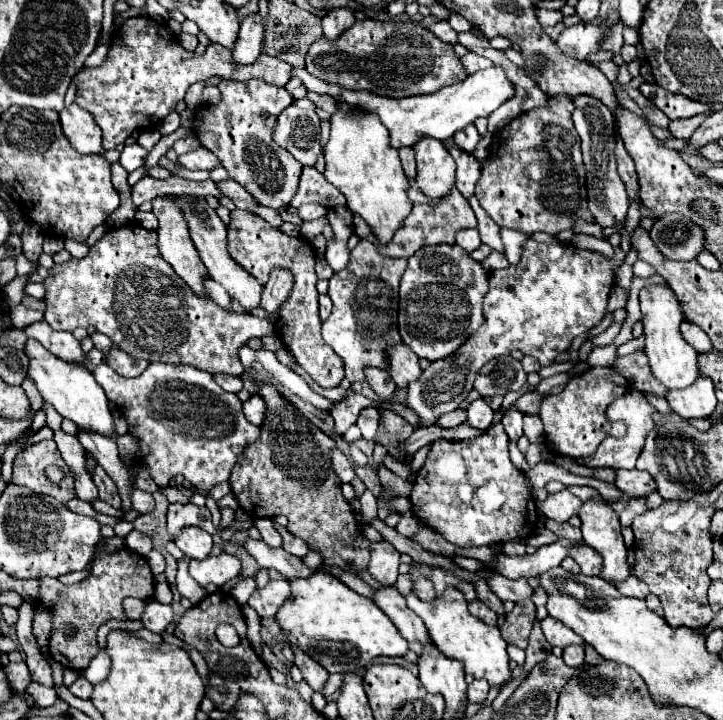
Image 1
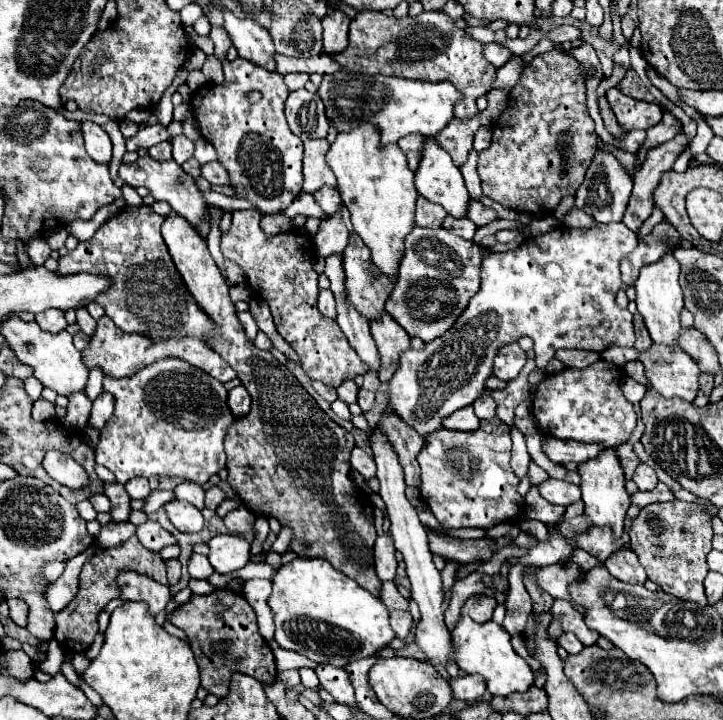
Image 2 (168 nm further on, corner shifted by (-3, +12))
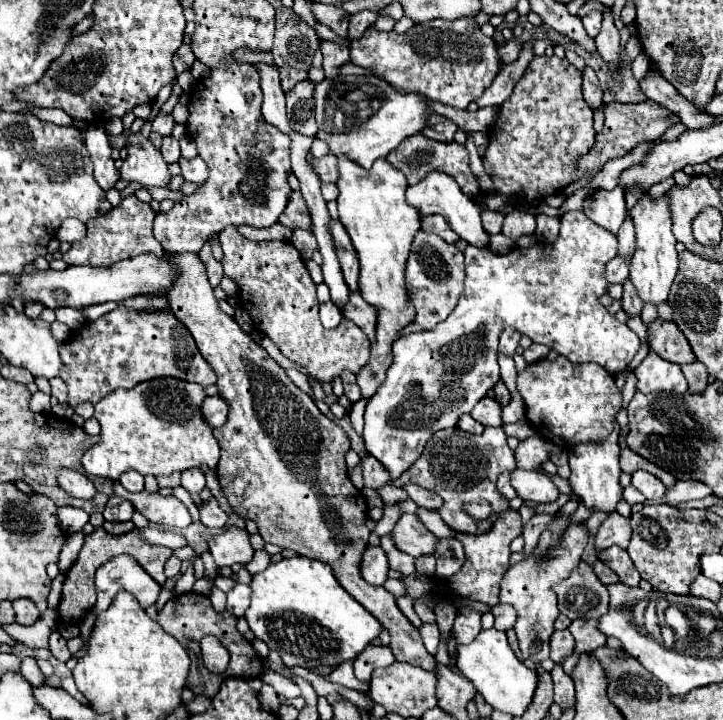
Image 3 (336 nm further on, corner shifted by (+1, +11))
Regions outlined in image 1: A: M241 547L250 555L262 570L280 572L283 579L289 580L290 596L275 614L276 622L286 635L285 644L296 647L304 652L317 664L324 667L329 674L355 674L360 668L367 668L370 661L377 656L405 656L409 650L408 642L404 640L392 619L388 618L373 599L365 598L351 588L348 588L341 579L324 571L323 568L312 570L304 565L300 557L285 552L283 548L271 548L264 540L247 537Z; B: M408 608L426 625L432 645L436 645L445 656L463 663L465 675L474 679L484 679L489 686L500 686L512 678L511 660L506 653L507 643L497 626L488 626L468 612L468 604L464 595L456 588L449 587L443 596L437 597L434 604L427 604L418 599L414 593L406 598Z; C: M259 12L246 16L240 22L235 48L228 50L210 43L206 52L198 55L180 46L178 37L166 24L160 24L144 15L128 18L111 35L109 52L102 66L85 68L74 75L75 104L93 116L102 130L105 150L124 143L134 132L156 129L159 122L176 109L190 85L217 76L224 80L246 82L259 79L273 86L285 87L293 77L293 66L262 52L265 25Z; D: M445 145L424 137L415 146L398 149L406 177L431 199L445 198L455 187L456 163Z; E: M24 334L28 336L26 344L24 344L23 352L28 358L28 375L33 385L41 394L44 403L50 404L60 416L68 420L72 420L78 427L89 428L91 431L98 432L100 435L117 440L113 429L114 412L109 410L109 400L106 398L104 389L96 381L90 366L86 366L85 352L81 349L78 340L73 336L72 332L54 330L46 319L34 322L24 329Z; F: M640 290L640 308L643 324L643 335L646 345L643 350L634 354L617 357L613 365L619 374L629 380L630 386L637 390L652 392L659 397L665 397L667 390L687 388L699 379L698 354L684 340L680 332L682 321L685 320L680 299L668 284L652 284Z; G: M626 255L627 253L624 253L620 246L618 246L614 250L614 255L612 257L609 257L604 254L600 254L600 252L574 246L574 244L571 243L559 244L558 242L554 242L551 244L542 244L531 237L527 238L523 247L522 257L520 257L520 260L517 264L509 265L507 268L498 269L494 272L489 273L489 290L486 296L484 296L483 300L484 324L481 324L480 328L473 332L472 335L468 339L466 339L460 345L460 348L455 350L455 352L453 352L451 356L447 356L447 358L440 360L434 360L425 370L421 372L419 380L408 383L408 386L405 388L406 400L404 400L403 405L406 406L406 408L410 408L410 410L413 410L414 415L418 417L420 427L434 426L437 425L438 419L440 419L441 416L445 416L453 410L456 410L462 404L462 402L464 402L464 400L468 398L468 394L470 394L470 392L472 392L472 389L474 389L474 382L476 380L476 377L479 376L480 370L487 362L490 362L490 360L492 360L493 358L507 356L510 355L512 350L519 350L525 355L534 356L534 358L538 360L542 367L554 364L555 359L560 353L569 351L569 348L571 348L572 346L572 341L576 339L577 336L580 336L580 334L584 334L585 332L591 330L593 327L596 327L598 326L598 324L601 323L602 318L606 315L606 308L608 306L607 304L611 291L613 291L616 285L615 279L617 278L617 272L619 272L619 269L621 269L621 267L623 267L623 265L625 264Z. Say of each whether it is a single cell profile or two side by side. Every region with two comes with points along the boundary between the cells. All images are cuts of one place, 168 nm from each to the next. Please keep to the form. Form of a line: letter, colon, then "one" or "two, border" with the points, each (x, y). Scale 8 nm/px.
A: two, border (314, 570), (306, 577), (292, 578), (289, 581)
B: one
C: two, border (231, 50), (232, 58), (236, 62), (244, 64), (255, 60), (261, 51)
D: two, border (411, 147), (414, 152), (415, 164), (415, 175), (412, 181)
E: two, border (28, 337), (37, 339), (53, 354), (64, 360), (85, 365)
F: two, border (643, 350), (648, 359), (651, 373), (667, 389)
G: one

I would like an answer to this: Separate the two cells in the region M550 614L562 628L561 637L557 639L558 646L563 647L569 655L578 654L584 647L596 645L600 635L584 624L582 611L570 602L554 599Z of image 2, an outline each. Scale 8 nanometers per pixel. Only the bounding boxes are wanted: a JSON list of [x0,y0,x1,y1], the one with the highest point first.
[[550,599,599,647],[557,632,584,655]]

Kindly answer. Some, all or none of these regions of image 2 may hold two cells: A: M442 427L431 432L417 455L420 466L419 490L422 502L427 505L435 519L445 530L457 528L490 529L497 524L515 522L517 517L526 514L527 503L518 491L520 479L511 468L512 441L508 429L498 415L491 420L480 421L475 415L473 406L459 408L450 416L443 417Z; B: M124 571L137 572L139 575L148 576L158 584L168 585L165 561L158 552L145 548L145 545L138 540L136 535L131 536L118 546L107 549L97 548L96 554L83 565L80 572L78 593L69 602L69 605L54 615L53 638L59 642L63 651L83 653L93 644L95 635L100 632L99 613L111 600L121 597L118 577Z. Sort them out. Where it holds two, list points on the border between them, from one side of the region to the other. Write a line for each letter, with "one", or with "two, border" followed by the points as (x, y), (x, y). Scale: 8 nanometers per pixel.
A: two, border (480, 421), (475, 429), (469, 430), (454, 430), (441, 427)
B: one

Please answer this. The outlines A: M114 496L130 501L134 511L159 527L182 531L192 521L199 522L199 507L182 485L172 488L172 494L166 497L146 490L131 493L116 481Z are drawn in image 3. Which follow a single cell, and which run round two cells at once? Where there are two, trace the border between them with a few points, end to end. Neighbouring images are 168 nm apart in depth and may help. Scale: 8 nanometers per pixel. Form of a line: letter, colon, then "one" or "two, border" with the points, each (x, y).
A: two, border (171, 495), (174, 495), (184, 505), (192, 520)

